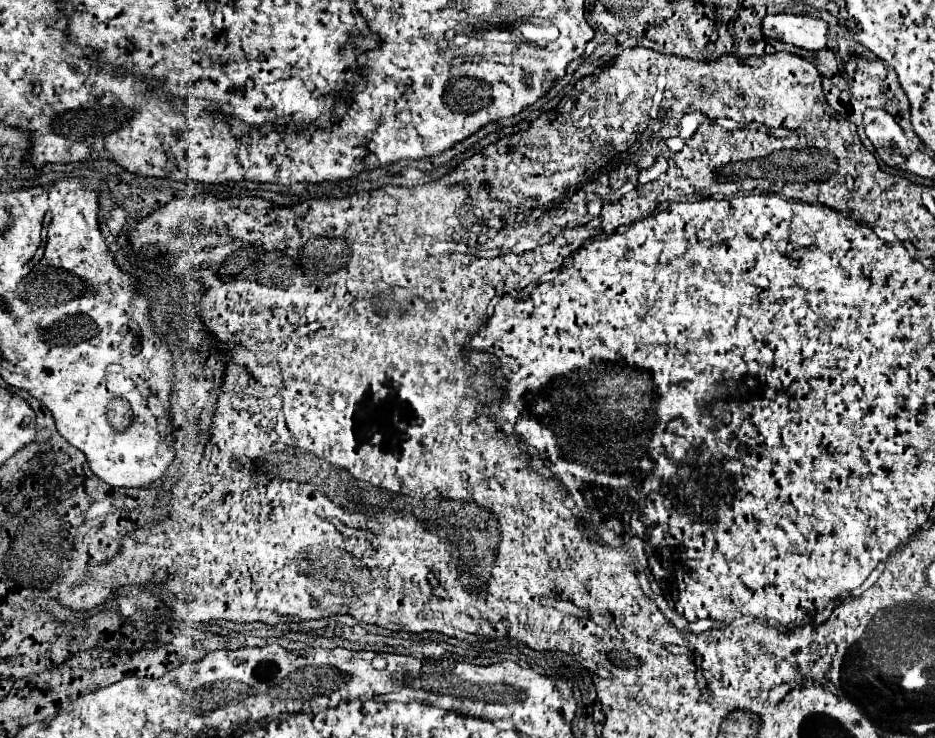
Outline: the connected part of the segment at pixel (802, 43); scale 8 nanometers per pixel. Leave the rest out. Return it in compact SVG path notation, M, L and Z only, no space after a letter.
M768 14L762 18L762 32L766 38L774 38L804 50L822 50L826 46L828 24L812 16L796 14Z

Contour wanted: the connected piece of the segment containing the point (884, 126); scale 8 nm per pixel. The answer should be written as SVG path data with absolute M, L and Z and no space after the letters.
M868 108L864 112L864 128L866 136L876 148L876 154L884 160L886 166L916 174L918 148L904 136L892 114L886 110Z

